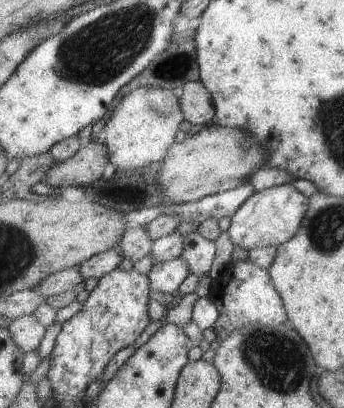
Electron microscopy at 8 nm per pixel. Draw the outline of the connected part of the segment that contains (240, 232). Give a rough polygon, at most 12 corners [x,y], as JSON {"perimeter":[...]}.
{"perimeter":[[291,183],[256,191],[227,231],[249,251],[297,235],[310,198]]}

